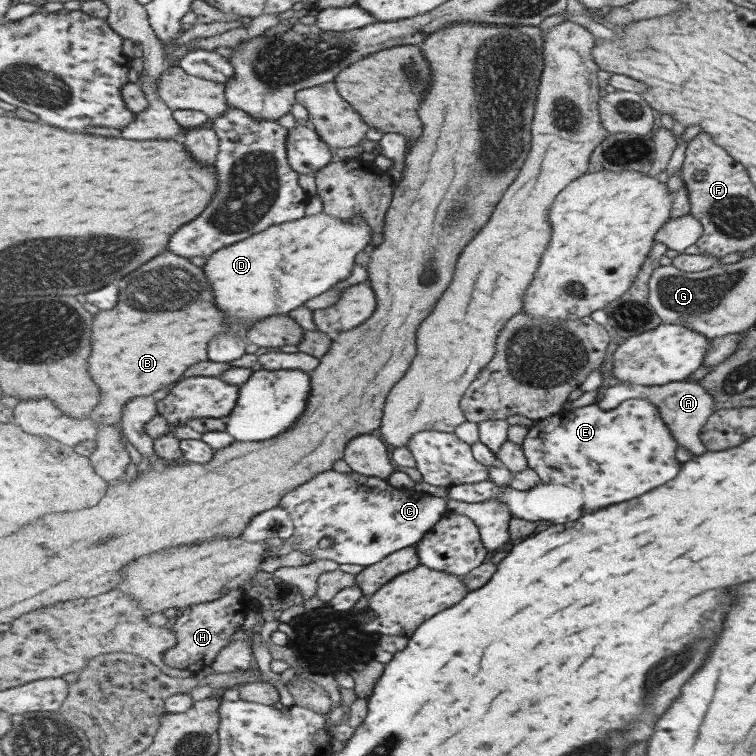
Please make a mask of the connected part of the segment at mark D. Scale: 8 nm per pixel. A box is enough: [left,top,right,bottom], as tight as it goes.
[203,211,373,318]

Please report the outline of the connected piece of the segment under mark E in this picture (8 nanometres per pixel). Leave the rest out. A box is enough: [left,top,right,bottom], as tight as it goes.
[447,397,683,524]

